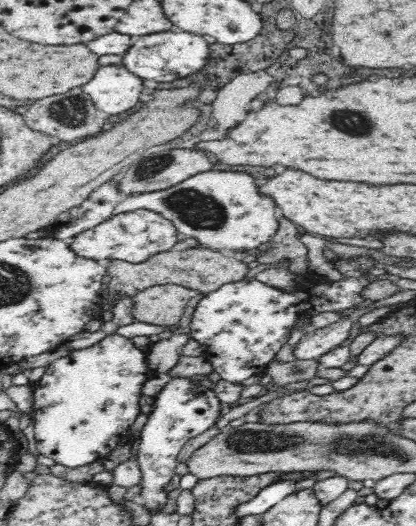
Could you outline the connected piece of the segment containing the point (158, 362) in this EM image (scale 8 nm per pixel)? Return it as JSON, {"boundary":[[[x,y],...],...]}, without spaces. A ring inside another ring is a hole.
{"boundary":[[[176,332],[168,339],[151,344],[146,351],[149,370],[156,374],[170,373],[183,357],[183,347],[188,339],[188,332]]]}

